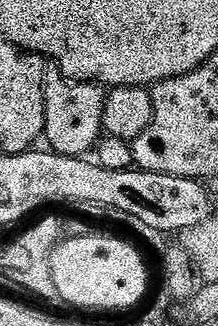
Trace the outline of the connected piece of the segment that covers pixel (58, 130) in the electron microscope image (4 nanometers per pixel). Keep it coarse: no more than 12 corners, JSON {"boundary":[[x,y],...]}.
{"boundary":[[45,66],[44,140],[85,157],[103,136],[106,90]]}

